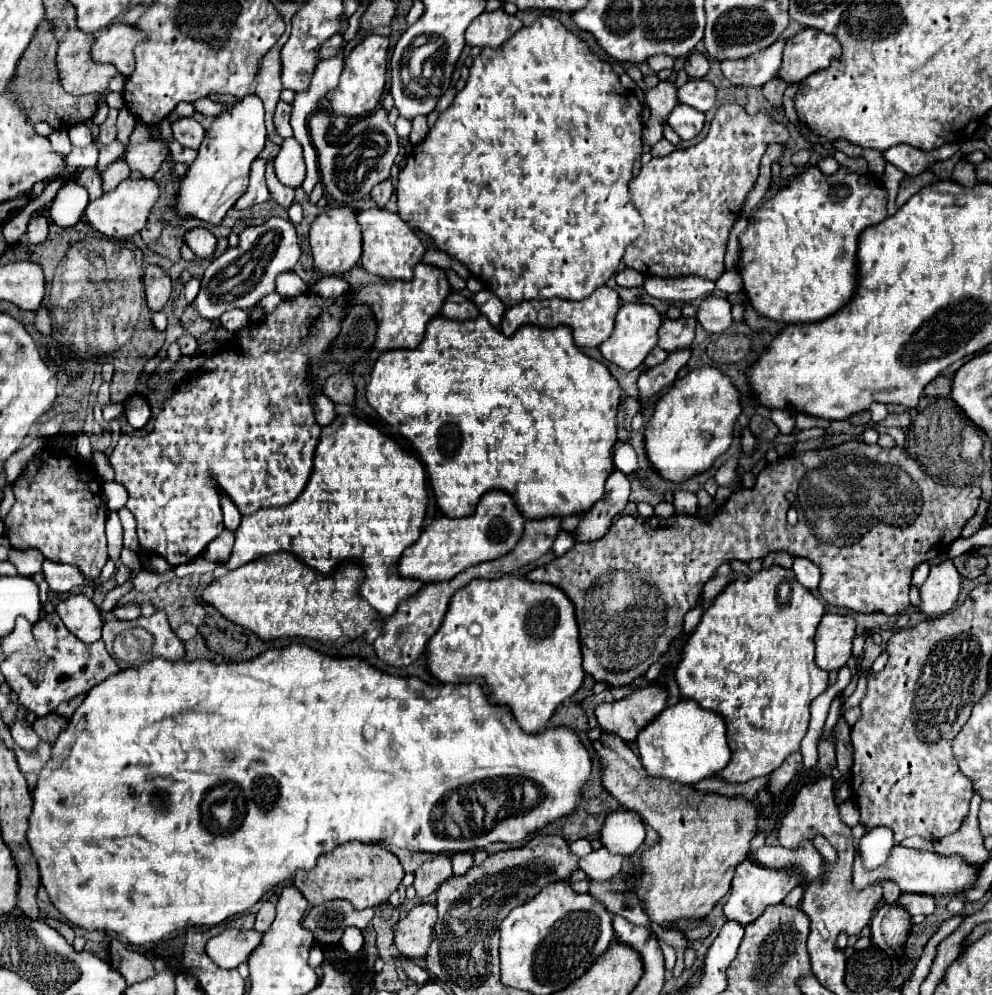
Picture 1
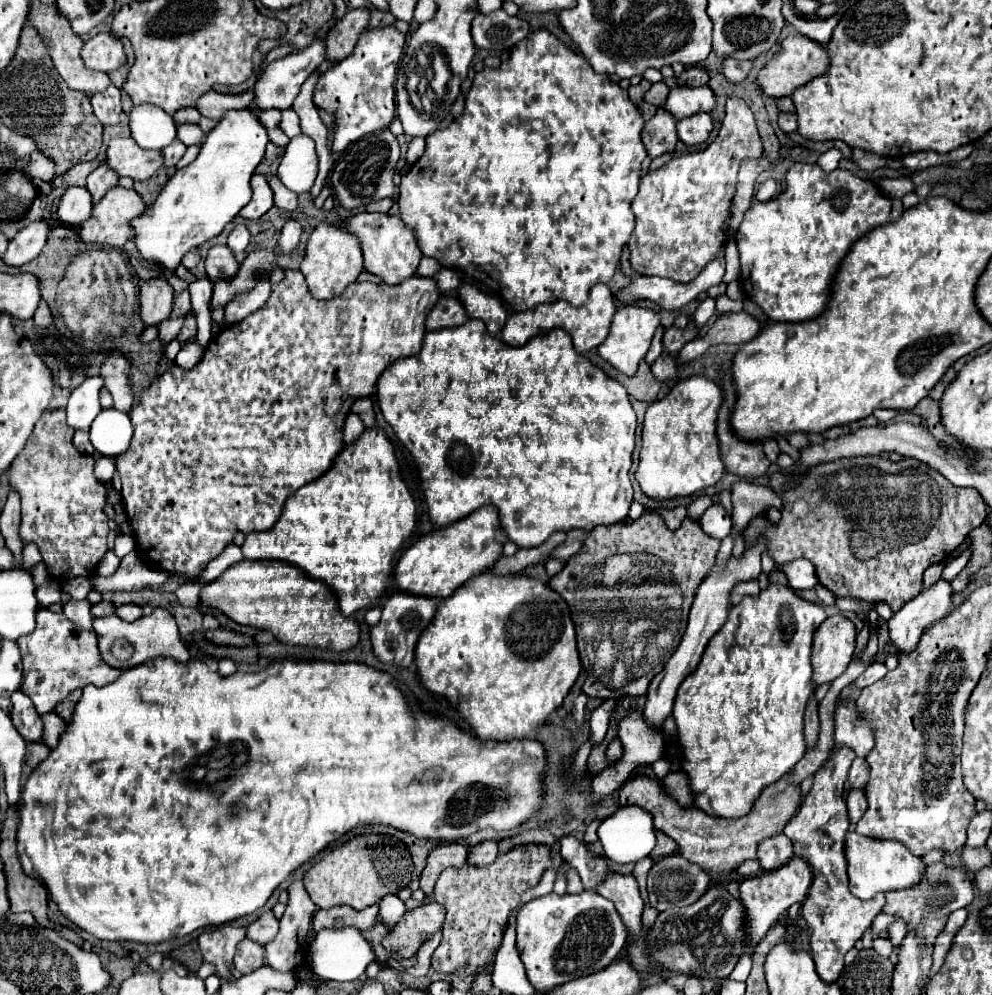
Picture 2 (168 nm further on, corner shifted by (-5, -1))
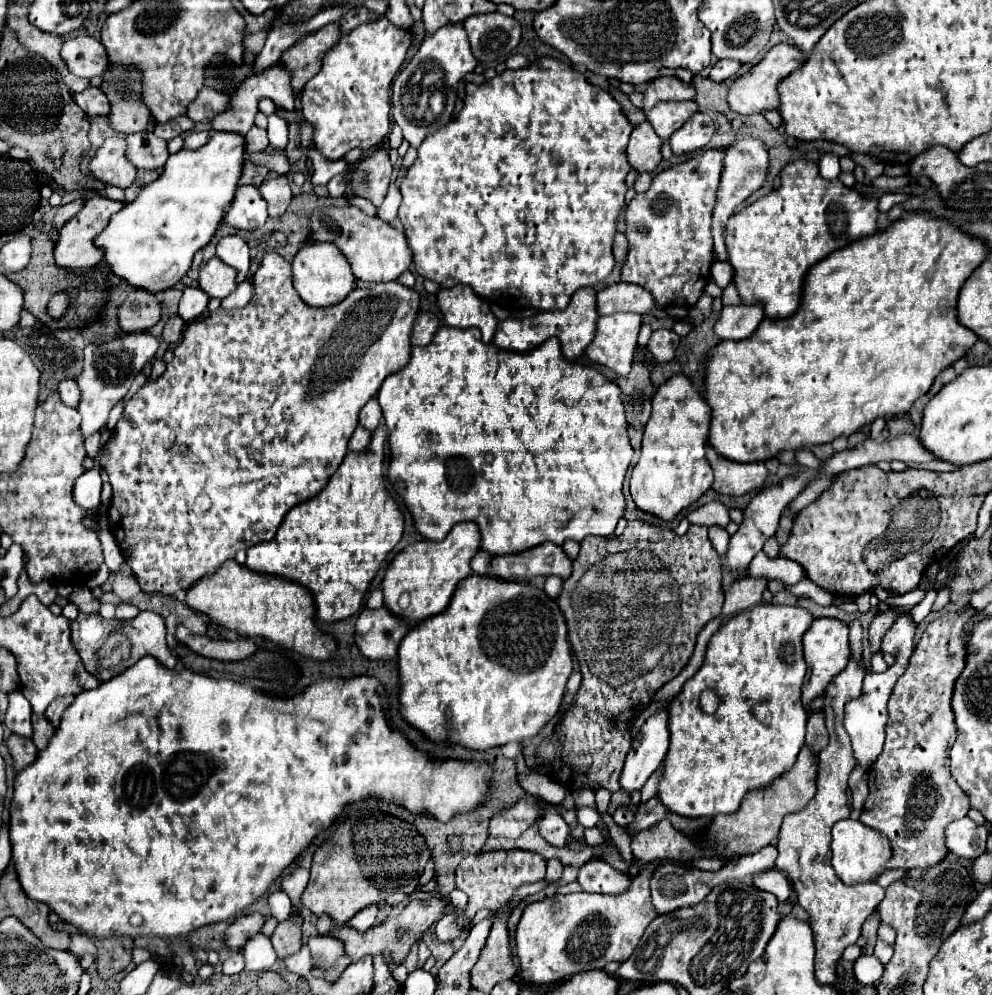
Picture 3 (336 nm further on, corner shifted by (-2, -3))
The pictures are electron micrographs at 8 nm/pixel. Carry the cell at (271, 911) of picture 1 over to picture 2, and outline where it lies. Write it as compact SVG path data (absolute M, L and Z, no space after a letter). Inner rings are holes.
M265 911L257 921L249 925L247 939L265 945L277 935L277 931L279 931L279 919L273 915L273 911Z

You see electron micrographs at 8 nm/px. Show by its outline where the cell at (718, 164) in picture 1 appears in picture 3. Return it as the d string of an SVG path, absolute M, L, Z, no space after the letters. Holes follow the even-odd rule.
M708 149L686 163L660 171L646 193L636 195L626 207L628 255L620 281L634 283L652 293L656 307L694 307L710 279L712 235L710 221L716 205L724 149Z

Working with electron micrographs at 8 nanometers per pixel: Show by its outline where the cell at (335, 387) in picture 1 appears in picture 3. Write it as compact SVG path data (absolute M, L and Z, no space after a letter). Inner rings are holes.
M370 399L362 409L360 409L360 427L366 427L368 431L374 431L378 427L378 421L382 417L380 405L376 399Z

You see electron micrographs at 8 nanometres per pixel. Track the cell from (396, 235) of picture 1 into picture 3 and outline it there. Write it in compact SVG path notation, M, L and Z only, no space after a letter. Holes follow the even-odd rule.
M316 207L310 213L310 241L314 243L334 243L348 259L352 273L360 281L384 283L396 281L412 265L412 253L406 235L380 217L368 217L360 209L346 207Z

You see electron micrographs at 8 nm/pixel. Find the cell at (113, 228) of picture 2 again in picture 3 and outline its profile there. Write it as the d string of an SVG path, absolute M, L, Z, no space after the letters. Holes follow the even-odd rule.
M94 195L94 197L86 199L80 213L74 215L60 229L60 235L56 241L56 253L54 253L56 265L60 265L62 269L92 269L92 267L96 267L102 261L102 255L100 255L100 249L94 245L94 237L98 233L102 233L102 229L108 225L108 219L122 207L124 207L124 203L112 201L102 195Z

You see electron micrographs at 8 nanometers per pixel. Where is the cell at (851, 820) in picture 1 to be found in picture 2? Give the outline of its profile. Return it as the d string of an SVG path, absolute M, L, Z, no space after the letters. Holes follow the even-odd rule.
M855 789L847 795L847 809L849 809L849 819L851 819L851 825L855 825L865 809L867 809L867 799L865 799L865 793L861 789Z

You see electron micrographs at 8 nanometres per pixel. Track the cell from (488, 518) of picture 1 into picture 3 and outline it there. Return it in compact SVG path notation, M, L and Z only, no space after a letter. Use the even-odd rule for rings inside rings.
M458 523L448 533L444 541L418 541L414 545L406 545L394 561L386 569L386 577L382 581L384 607L390 609L392 615L400 615L408 625L418 625L420 621L442 613L456 589L456 585L470 575L470 559L480 551L480 533L476 523ZM402 593L410 595L410 605L402 611L398 607L398 599Z

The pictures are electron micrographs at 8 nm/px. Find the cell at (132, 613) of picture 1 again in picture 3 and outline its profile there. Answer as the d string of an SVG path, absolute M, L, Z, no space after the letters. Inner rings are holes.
M120 603L120 605L116 607L116 619L120 619L120 621L128 621L128 619L136 617L138 613L140 613L138 607L134 607L134 605L130 605L130 603Z

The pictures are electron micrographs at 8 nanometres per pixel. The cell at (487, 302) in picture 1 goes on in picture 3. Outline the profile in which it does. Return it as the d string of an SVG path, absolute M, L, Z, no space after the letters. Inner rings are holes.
M454 285L436 293L438 309L442 311L444 325L468 329L476 327L482 333L482 341L490 343L496 331L496 317L482 297L478 297L468 285Z

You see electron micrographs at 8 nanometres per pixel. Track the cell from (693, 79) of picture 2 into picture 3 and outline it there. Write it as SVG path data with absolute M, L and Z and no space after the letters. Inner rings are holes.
M656 77L644 91L644 109L660 101L688 101L694 99L694 95L694 87L682 83L678 77Z

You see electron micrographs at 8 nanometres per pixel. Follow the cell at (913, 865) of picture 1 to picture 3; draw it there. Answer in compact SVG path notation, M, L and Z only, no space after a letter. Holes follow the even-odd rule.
M848 817L832 827L832 867L846 885L876 881L882 873L880 869L886 865L890 855L892 851L888 837L884 837L884 833L876 829L864 827L864 823L858 819Z

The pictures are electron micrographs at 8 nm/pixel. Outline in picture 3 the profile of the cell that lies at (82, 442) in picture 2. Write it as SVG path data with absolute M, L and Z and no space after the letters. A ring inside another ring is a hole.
M150 333L124 335L112 341L88 343L84 347L84 369L80 377L76 377L76 383L80 387L80 405L78 405L78 411L82 415L80 431L84 437L100 431L106 425L110 409L128 393L134 377L142 371L144 363L154 357L156 349L158 339Z

